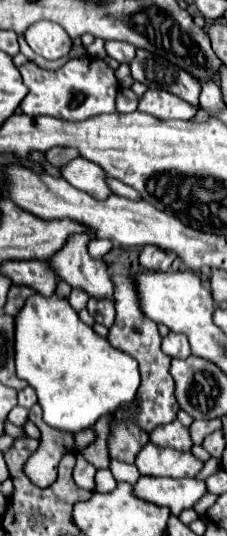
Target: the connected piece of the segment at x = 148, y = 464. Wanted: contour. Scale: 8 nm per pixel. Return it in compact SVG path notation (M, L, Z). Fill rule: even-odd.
M148 443L136 455L136 467L142 475L150 477L194 477L202 469L202 461L198 461L190 451L176 451L168 447L158 447ZM154 473L190 473L190 475L154 475Z

